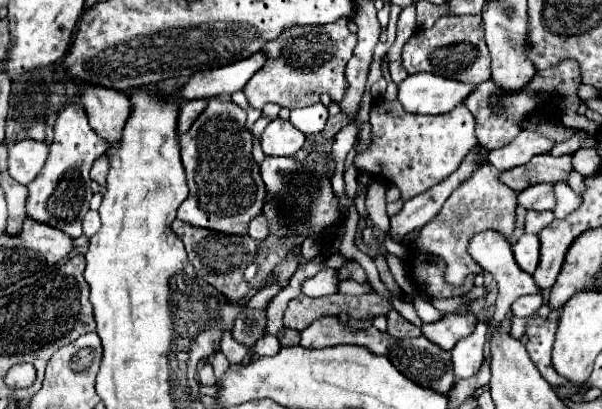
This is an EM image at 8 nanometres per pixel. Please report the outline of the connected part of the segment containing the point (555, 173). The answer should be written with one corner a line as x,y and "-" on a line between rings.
545,153
545,155
533,157
527,165
519,165
515,169
499,173
499,181
509,185
513,191
521,191
537,183
567,181
567,175
571,169
573,169
571,155
553,157
551,153

